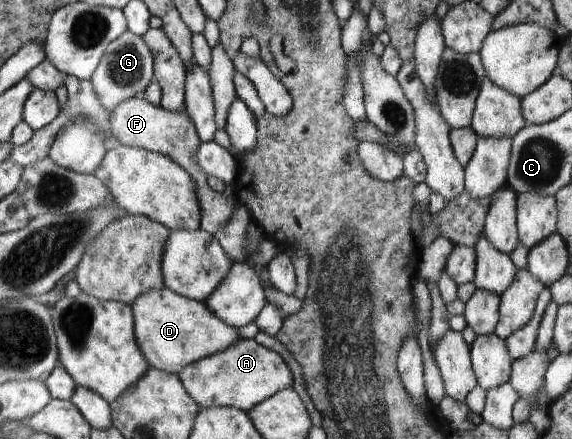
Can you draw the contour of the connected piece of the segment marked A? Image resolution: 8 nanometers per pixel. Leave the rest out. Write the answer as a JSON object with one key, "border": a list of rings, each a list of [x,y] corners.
{"border":[[[241,339],[222,353],[200,359],[184,367],[178,377],[184,389],[199,408],[234,407],[241,411],[250,411],[278,391],[293,388],[294,377],[282,357],[260,345],[255,339]]]}

